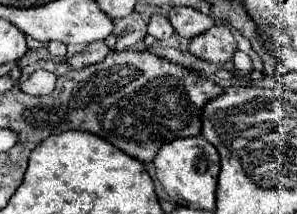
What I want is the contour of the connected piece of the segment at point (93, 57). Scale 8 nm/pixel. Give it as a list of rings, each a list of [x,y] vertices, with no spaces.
[[[97,40],[97,42],[91,42],[81,54],[75,54],[73,58],[69,58],[67,62],[69,62],[73,68],[83,68],[83,66],[87,66],[87,64],[97,64],[97,62],[101,62],[109,52],[111,52],[111,48],[105,44],[105,40]]]

